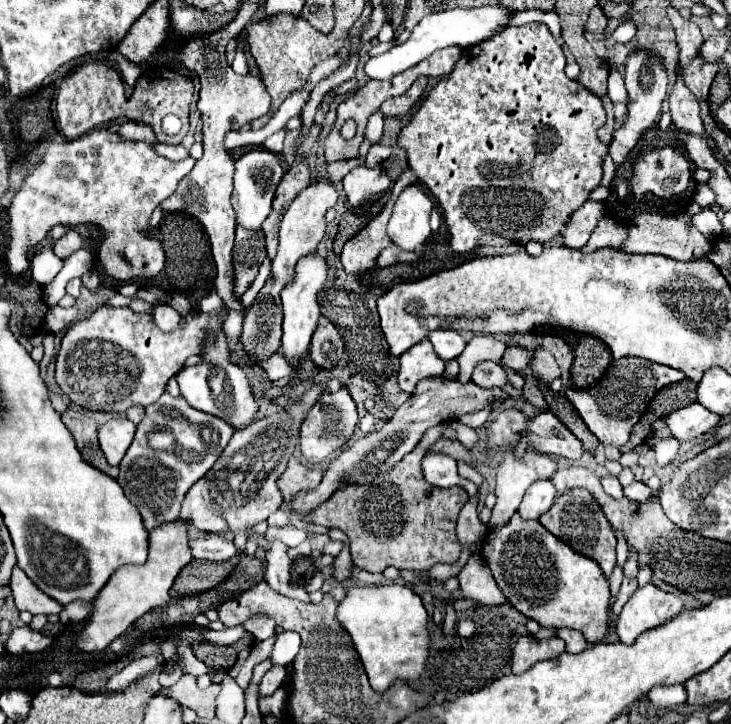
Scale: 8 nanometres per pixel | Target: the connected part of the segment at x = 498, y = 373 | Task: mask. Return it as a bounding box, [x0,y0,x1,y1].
[472,362,508,388]

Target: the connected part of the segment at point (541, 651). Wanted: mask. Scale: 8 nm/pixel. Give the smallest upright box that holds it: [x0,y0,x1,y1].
[512,636,566,674]

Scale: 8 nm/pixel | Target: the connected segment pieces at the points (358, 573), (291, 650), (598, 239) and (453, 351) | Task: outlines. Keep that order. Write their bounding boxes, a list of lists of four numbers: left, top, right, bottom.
[[352,566,386,585],[270,632,300,666],[582,216,628,250],[428,330,466,362]]

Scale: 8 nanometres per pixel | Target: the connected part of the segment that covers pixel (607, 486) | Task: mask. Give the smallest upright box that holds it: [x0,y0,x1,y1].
[602,476,624,500]

